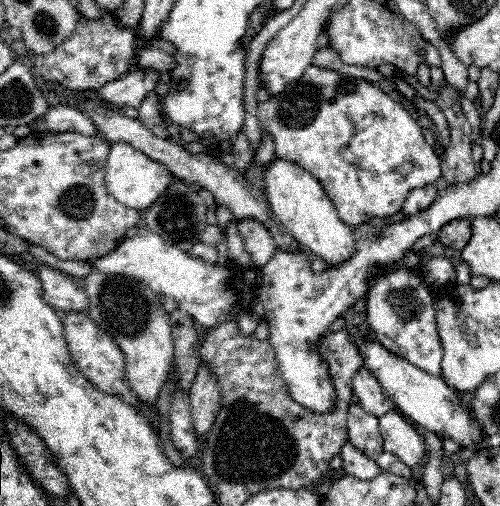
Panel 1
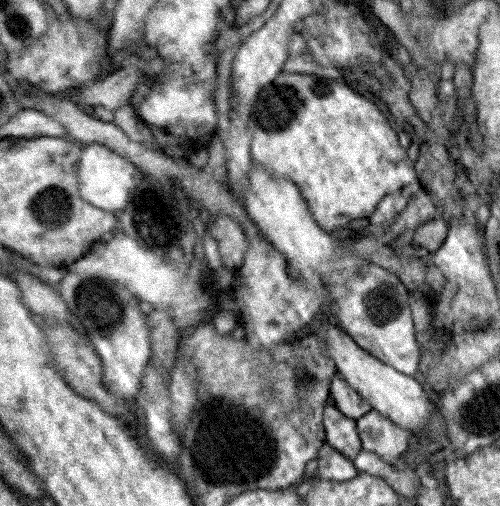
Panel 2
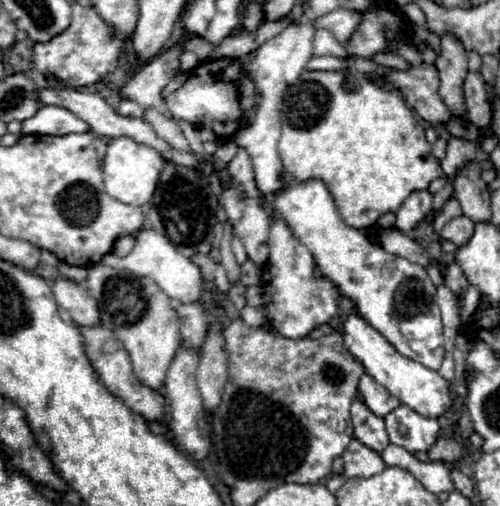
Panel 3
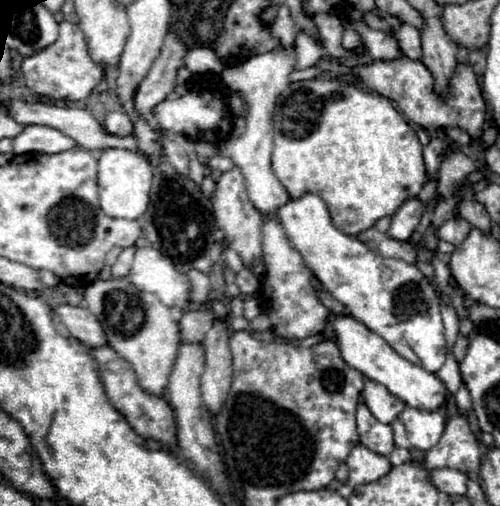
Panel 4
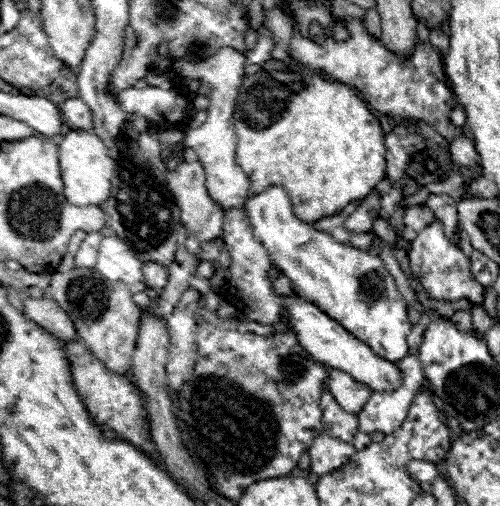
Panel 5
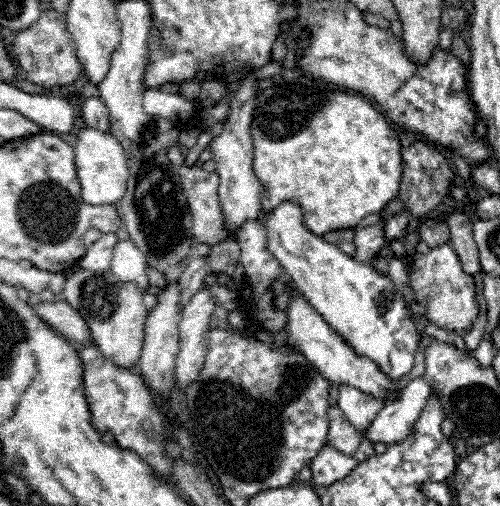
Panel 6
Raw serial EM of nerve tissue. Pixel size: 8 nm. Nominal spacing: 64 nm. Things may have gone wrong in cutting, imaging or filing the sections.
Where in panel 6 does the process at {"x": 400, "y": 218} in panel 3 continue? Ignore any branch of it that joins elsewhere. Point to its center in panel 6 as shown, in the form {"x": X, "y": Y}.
{"x": 368, "y": 242}

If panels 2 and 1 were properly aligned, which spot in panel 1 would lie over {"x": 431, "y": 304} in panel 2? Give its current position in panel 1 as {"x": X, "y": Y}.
{"x": 455, "y": 303}

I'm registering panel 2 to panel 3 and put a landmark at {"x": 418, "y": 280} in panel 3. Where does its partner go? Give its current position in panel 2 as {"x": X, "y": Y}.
{"x": 391, "y": 285}

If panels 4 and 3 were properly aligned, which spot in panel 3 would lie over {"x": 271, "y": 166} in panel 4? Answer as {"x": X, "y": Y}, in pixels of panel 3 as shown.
{"x": 278, "y": 158}

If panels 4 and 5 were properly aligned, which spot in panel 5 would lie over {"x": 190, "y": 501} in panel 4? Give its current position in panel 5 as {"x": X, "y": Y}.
{"x": 153, "y": 489}

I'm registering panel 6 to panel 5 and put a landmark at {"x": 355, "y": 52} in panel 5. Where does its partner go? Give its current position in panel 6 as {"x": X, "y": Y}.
{"x": 377, "y": 66}

